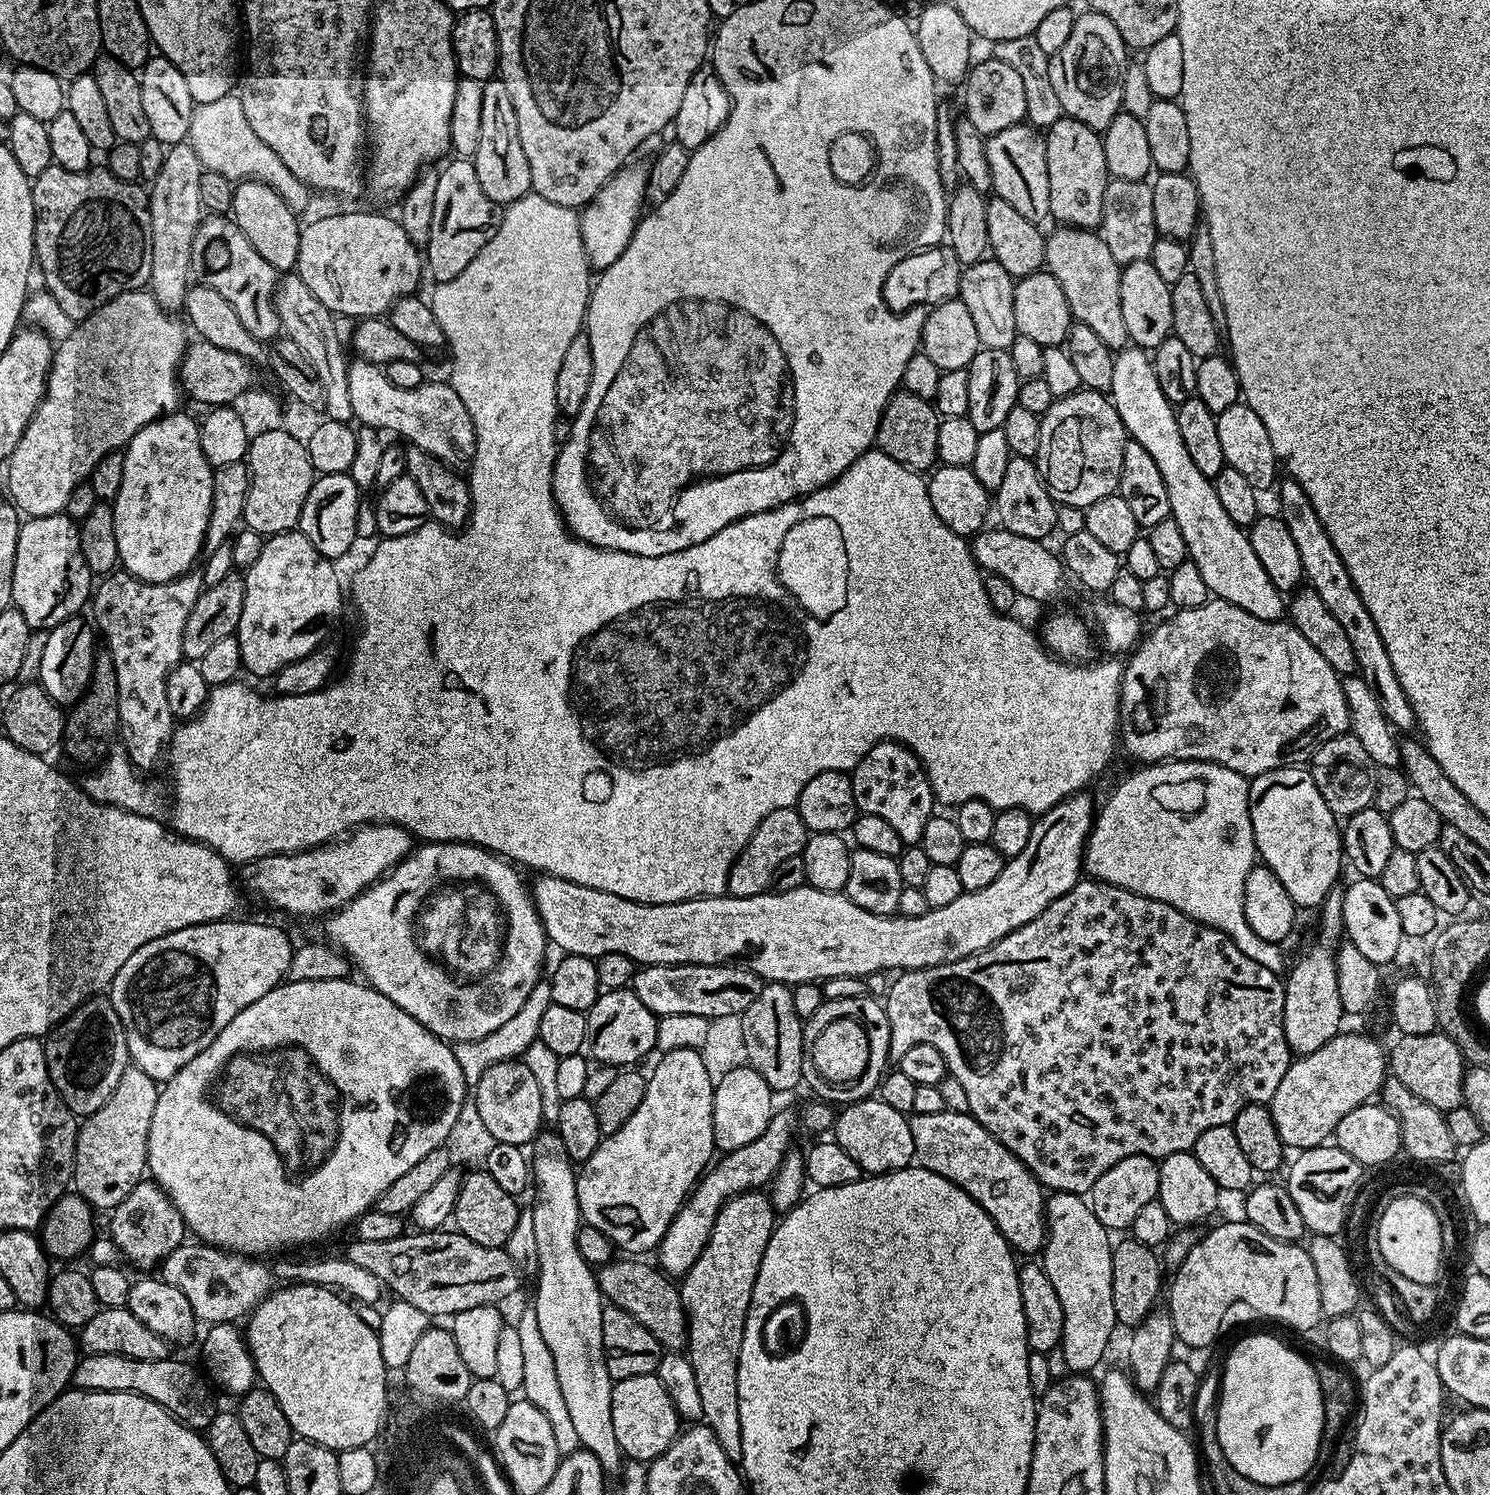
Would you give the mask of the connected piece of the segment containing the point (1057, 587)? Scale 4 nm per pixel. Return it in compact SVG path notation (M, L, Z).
M1003 526L989 527L971 537L970 547L976 564L985 573L1006 578L1010 586L1014 586L1017 597L1028 600L1052 600L1064 588L1066 569L1061 557L1047 548L1044 540L1022 538L1022 534L1014 534Z

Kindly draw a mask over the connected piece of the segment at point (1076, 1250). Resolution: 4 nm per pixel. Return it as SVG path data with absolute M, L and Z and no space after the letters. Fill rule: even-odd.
M1052 1192L1046 1200L1046 1239L1042 1263L1062 1301L1064 1329L1060 1349L1069 1373L1088 1374L1104 1360L1112 1331L1118 1328L1112 1297L1112 1249L1109 1229L1098 1222L1091 1203L1074 1192Z

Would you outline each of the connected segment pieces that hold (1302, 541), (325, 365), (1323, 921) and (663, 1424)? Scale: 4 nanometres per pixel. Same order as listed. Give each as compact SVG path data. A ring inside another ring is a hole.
M1291 478L1283 479L1280 488L1280 517L1293 535L1294 544L1298 547L1298 554L1302 557L1304 577L1315 590L1322 602L1329 607L1330 614L1341 623L1342 630L1350 637L1350 646L1354 649L1354 658L1359 675L1364 677L1366 686L1378 698L1378 706L1382 706L1382 714L1388 719L1393 729L1400 734L1417 727L1414 706L1410 706L1410 698L1406 698L1406 690L1402 690L1402 682L1398 682L1398 674L1394 674L1394 666L1390 666L1390 654L1386 654L1386 642L1382 642L1382 634L1378 634L1377 627L1370 612L1366 610L1357 588L1353 586L1349 571L1342 562L1341 555L1330 542L1317 511L1314 510L1309 496L1302 490L1299 483Z
M295 274L279 277L275 297L276 307L280 309L283 335L302 350L302 354L310 360L310 365L318 373L324 395L323 415L329 420L349 423L353 419L348 377L350 356L346 351L345 341L344 344L340 341L340 332L336 329L337 317L326 306L322 306L322 302L318 302L314 294L310 294L310 286L306 286L306 282L302 282L302 278Z
M1340 886L1332 888L1318 912L1320 925L1317 926L1316 932L1320 937L1297 958L1296 965L1293 968L1291 965L1286 972L1284 1033L1289 1048L1297 1057L1306 1056L1318 1050L1319 1047L1325 1046L1342 1032L1340 1016L1345 1015L1345 1010L1338 986L1336 953L1338 941L1345 935L1344 919L1342 918L1343 901L1344 888Z
M654 1374L615 1381L612 1385L610 1418L614 1422L614 1434L618 1437L620 1451L629 1460L651 1462L658 1459L675 1442L682 1428L680 1416L674 1410L674 1404L670 1402L670 1394L666 1394L666 1388L662 1386L662 1382L658 1382L658 1378Z

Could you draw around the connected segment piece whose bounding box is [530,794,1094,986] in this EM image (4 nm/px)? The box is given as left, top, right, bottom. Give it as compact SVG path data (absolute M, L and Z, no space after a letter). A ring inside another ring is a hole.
M1083 795L1070 796L1058 801L1048 812L1035 817L1030 838L1022 854L1011 857L1005 863L1002 874L982 890L964 891L947 906L929 908L926 914L910 918L893 914L879 916L854 906L847 896L839 892L823 892L805 886L789 892L768 892L762 896L738 898L721 894L702 896L696 900L683 900L673 904L640 904L627 900L606 890L594 890L570 882L566 878L537 875L536 885L531 885L532 903L544 927L544 935L570 956L598 957L602 954L626 954L637 966L654 964L725 964L736 965L753 971L764 982L773 984L810 984L825 981L834 976L856 976L867 978L873 974L887 973L887 968L911 970L929 968L939 964L958 962L975 952L986 950L1006 934L1026 926L1050 902L1062 898L1082 879L1084 850L1088 836L1092 833L1094 812L1088 809Z

